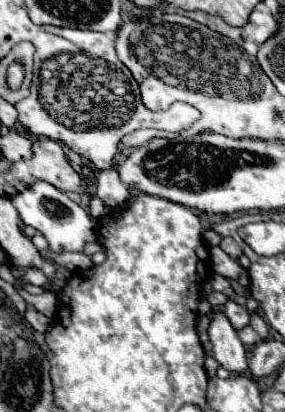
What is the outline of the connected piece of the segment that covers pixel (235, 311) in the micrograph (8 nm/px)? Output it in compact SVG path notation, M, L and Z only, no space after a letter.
M228 299L228 301L226 301L226 305L224 305L224 313L226 313L226 315L228 315L228 319L232 321L234 329L246 327L246 325L248 325L248 321L250 321L250 313L248 313L248 309L246 309L246 307L242 307L242 305L238 305L238 303L236 303L236 301L232 301L232 299Z

